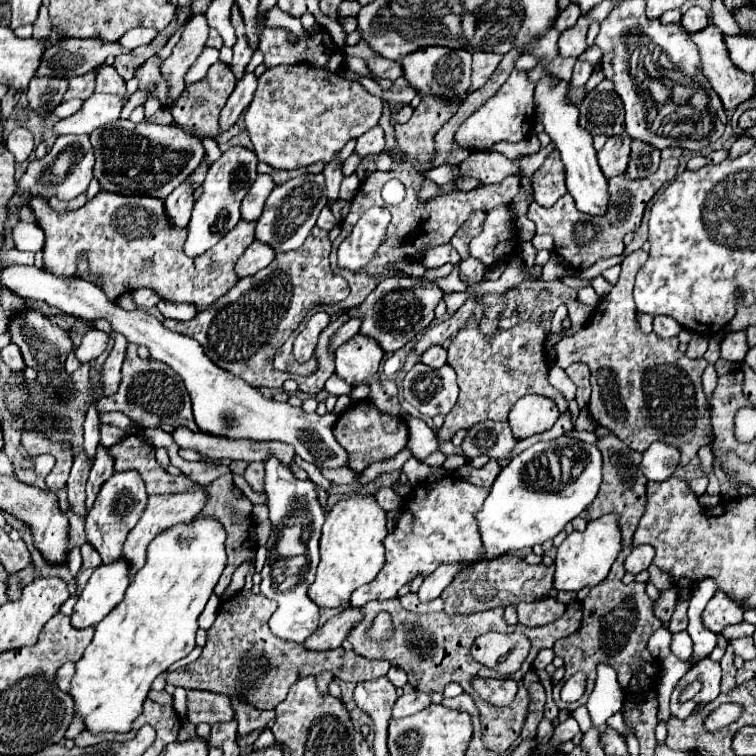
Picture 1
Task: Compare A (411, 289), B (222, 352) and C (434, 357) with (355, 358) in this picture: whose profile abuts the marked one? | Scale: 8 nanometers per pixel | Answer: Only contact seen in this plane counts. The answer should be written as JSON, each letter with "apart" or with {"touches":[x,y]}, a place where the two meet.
{"A":{"touches":[374,340]},"B":{"touches":[334,361]},"C":"apart"}

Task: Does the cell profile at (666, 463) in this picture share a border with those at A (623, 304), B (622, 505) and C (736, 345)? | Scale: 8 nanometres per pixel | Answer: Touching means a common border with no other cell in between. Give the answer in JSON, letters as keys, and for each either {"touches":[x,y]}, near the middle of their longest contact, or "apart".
{"A":{"touches":[666,444]},"B":{"touches":[641,469]},"C":"apart"}

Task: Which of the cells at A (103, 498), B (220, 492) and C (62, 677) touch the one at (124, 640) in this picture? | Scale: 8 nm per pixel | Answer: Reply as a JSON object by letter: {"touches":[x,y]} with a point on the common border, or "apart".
{"A":{"touches":[111,562]},"B":{"touches":[224,545]},"C":{"touches":[73,677]}}

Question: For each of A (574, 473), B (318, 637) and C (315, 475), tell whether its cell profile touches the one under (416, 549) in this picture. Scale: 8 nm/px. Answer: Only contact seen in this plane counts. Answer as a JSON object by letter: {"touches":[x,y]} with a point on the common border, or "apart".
{"A":{"touches":[476,521]},"B":{"touches":[356,605]},"C":"apart"}

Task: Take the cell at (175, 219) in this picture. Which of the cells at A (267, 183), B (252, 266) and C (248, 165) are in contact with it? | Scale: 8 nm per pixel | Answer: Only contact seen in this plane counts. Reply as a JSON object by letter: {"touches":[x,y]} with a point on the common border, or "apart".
{"A":"apart","B":"apart","C":{"touches":[190,213]}}

